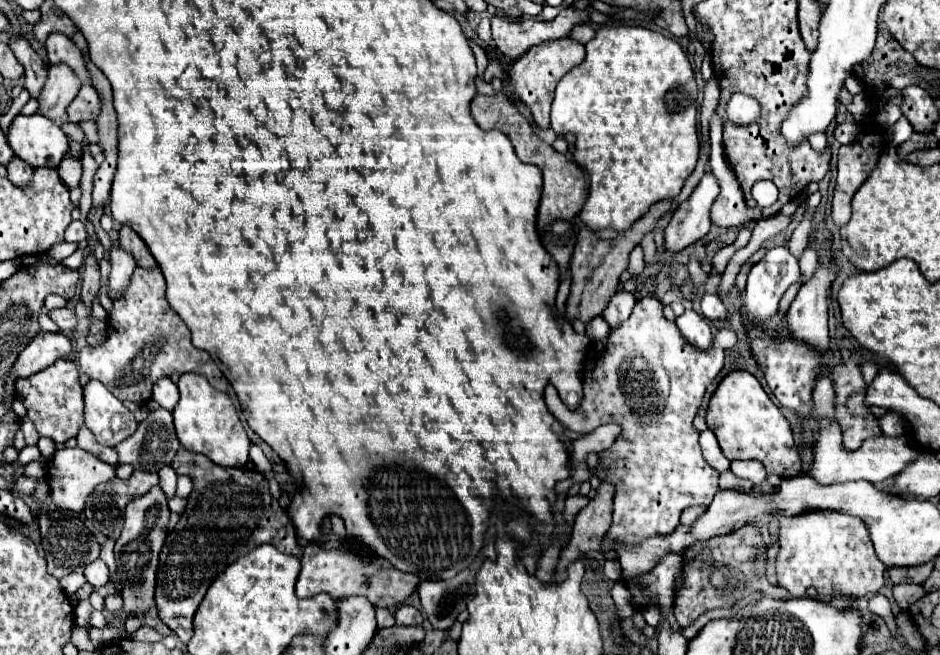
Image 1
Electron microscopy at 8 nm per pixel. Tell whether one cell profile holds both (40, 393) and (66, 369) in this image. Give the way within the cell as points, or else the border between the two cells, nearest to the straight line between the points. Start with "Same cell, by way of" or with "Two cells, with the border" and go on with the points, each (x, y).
Same cell, by way of (58, 373)

